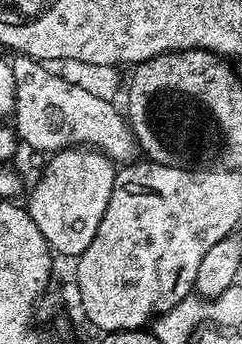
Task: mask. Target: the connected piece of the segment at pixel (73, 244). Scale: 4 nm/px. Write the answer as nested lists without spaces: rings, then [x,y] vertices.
[[[72,147],[57,151],[46,166],[42,176],[30,194],[29,202],[26,202],[28,215],[38,225],[39,231],[46,236],[53,253],[57,255],[79,257],[90,246],[98,225],[105,215],[106,205],[110,202],[110,194],[113,191],[116,179],[116,166],[112,159],[93,147]]]

